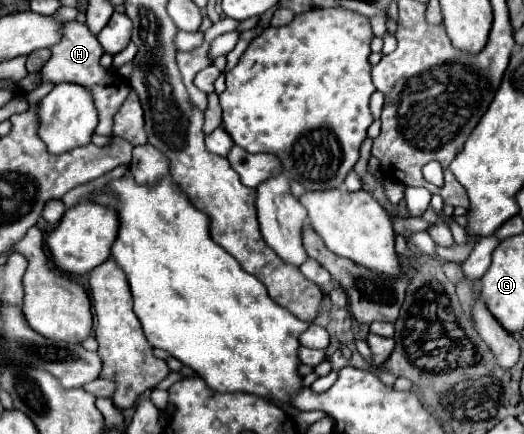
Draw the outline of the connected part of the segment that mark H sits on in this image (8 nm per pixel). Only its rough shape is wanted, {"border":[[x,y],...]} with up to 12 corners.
{"border":[[66,22],[42,82],[86,86],[98,110],[96,134],[112,116],[130,94],[86,24]]}

